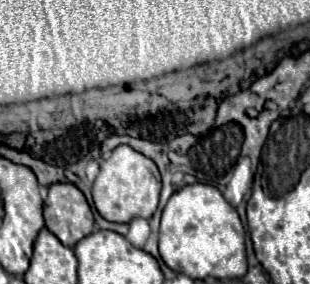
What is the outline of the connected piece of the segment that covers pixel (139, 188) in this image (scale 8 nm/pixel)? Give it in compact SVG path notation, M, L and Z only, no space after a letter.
M117 146L109 160L103 162L97 180L93 182L93 204L97 212L119 224L129 224L133 218L151 218L159 206L161 176L153 160L129 146Z

